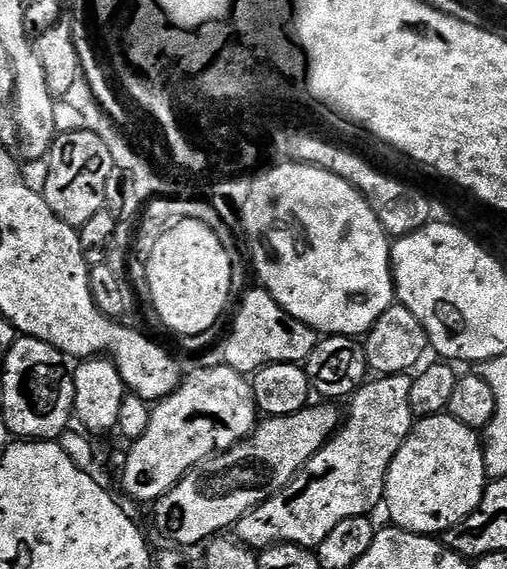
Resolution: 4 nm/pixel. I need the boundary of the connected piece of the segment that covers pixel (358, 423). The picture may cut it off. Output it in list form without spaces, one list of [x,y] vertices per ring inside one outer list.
[[[409,375],[378,376],[362,385],[353,396],[349,397],[350,413],[345,413],[344,423],[331,435],[329,441],[306,465],[297,472],[290,482],[275,496],[244,514],[236,525],[236,536],[248,548],[265,550],[275,544],[299,544],[302,548],[317,549],[328,534],[344,518],[356,518],[373,513],[373,508],[383,503],[386,495],[386,475],[392,458],[404,446],[410,437],[416,418],[408,402],[408,393],[412,391],[412,379]]]

